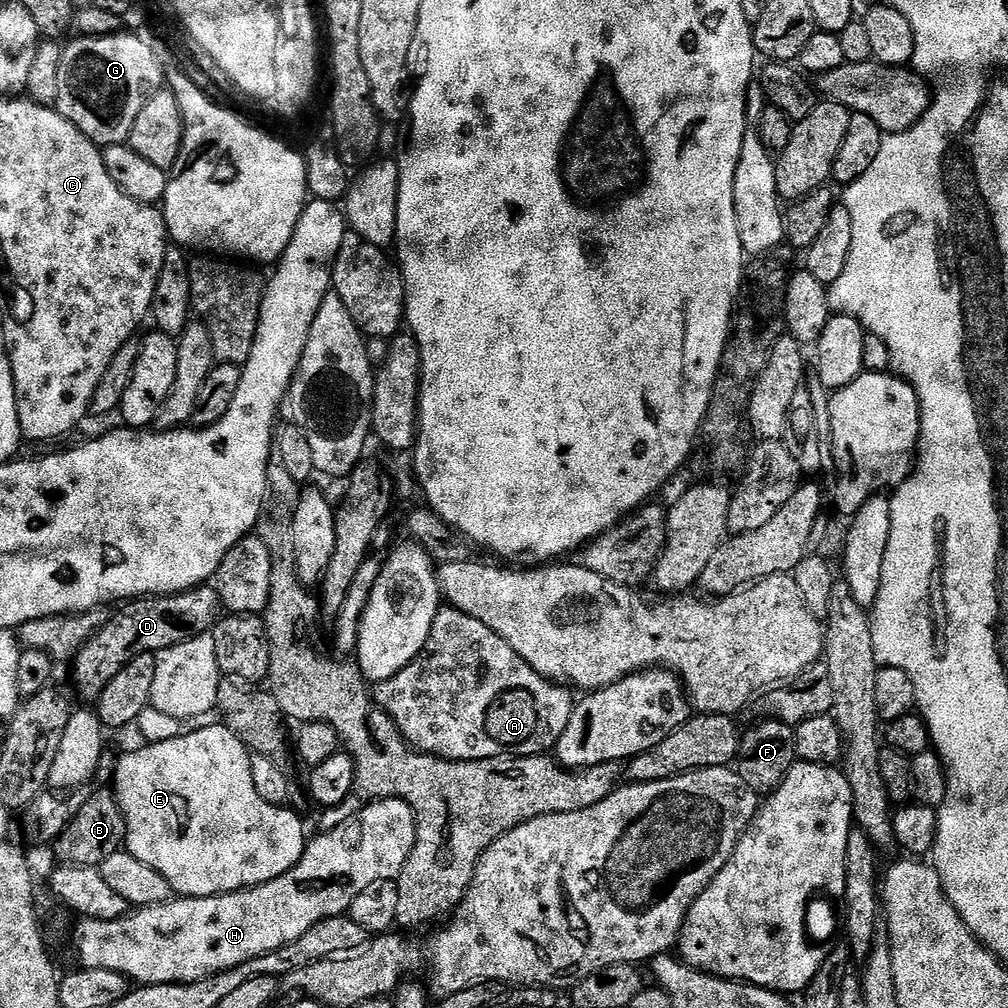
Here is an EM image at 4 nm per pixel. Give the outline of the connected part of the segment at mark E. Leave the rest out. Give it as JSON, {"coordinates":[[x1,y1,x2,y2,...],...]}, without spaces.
{"coordinates":[[223,723,210,725,198,729,196,732,185,731,182,736,170,738,169,741,157,744,145,743,141,747,126,753,124,757,121,755,116,762,114,795,117,802,120,803,120,809,128,827,126,851,134,854,134,858,146,862,146,866,154,866,154,870,158,870,158,874,162,874,162,878,166,878,166,882,170,882,172,891,177,897,206,898,207,896,221,896,227,892,240,892,243,888,253,888,286,874,302,858,306,847,303,822,291,812,291,807,262,802,258,790,254,790,254,778,250,775,250,762,252,761,250,750,236,737,235,731,231,727,225,726]]}

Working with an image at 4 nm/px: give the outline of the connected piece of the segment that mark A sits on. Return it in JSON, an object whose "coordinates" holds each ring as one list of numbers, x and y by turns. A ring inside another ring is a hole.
{"coordinates":[[451,606,441,607,440,613,434,618,434,626,430,630,430,638,426,642,423,654,417,656,415,660,411,660,402,670,398,670,398,674,394,674,394,678,379,681,375,685,374,695,376,704,382,710,386,710,386,714,390,714,390,718,394,718,398,730,413,748,427,752,430,756,440,756,443,760,485,760,495,756,513,754,538,756,547,753,555,747,563,730,566,730,574,707,574,699,572,700,574,694,569,687,547,680,544,676,537,676,535,670,522,657,514,654,514,650,510,650,510,646,505,640,498,638,498,634,494,634,494,630,490,630,490,626,482,626,482,622,478,622,478,618,470,618,470,614,462,614,462,610]]}

